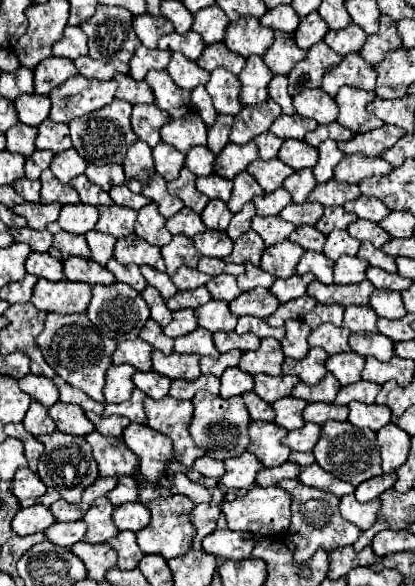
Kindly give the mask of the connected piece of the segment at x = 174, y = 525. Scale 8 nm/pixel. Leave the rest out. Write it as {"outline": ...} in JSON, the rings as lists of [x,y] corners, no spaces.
{"outline":[[[172,494],[168,498],[158,498],[158,500],[152,500],[150,504],[146,504],[150,514],[152,514],[152,520],[146,528],[138,530],[136,536],[138,536],[138,544],[142,548],[144,554],[160,554],[164,556],[166,560],[170,558],[176,558],[176,556],[184,556],[190,546],[192,546],[192,540],[194,540],[194,526],[190,522],[190,512],[194,508],[194,502],[186,496],[180,496],[180,494]]]}

